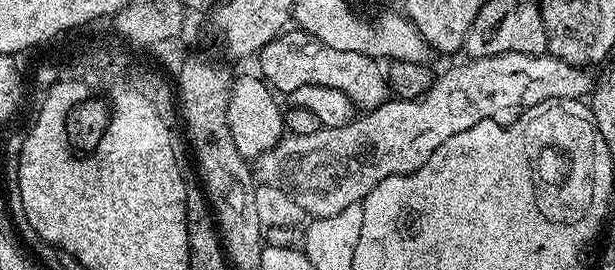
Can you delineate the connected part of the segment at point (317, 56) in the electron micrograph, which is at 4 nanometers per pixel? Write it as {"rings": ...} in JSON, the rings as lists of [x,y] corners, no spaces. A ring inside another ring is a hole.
{"rings":[[[286,30],[261,48],[258,53],[260,60],[259,75],[277,93],[287,94],[298,90],[298,86],[312,86],[314,82],[326,82],[326,86],[340,86],[341,90],[348,90],[346,98],[350,98],[353,106],[360,110],[371,110],[383,104],[389,95],[390,89],[386,82],[358,82],[354,80],[354,66],[358,66],[358,58],[353,52],[350,54],[336,54],[332,52],[320,52],[318,48],[286,48]],[[356,60],[356,62],[354,62]],[[280,91],[280,92],[279,92]]]}

